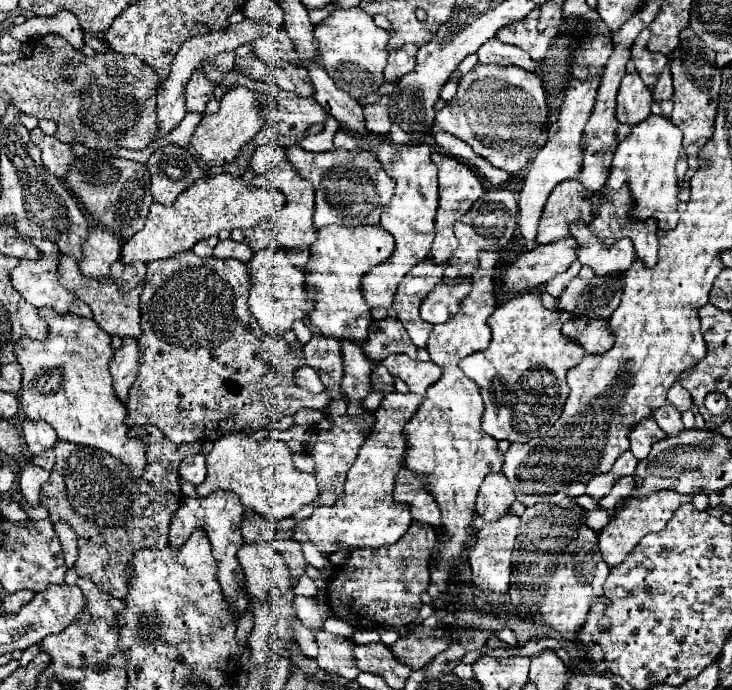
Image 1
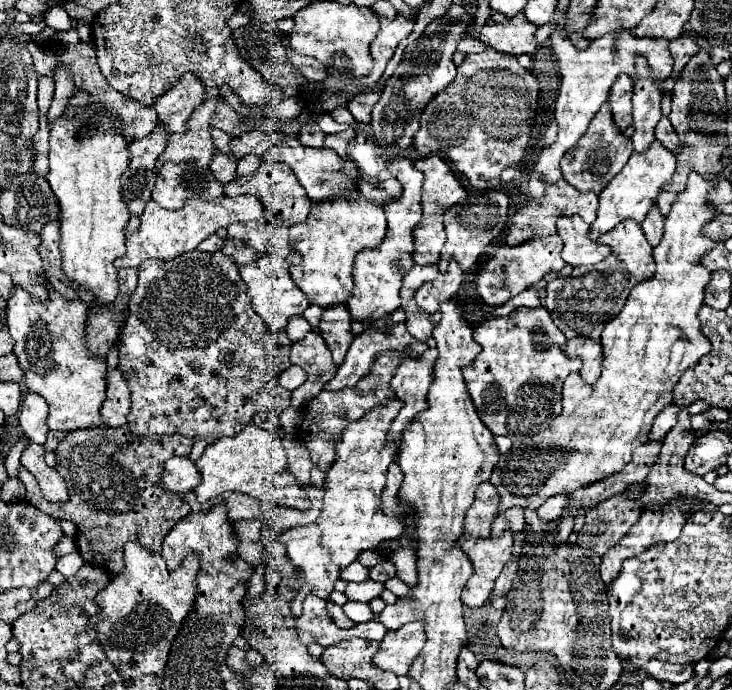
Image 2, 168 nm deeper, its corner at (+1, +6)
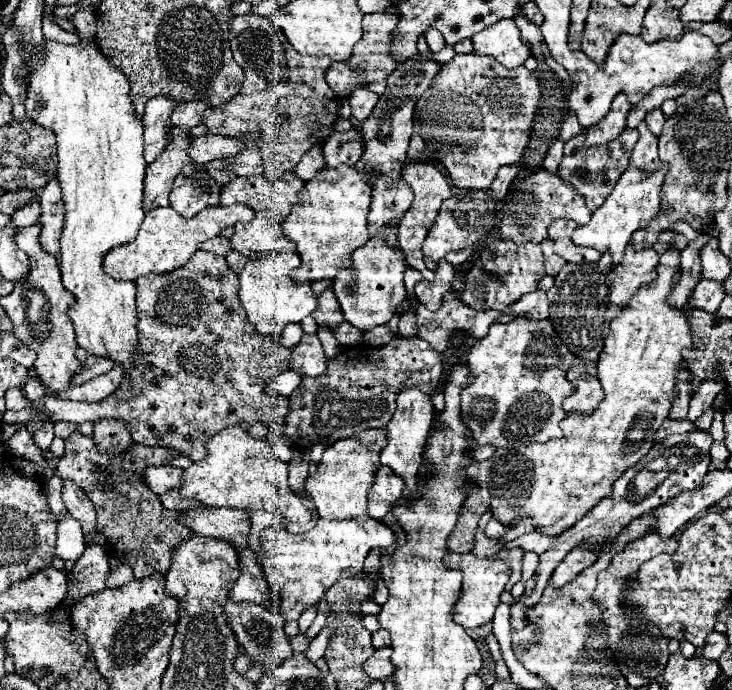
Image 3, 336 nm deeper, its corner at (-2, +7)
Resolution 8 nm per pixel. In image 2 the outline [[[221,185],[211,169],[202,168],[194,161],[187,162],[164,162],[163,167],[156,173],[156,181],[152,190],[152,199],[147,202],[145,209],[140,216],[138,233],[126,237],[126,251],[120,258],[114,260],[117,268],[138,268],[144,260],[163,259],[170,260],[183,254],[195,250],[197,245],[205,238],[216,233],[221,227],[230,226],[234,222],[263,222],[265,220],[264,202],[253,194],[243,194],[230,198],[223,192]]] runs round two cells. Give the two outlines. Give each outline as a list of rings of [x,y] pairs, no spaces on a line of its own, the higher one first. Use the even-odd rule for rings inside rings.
[[[194,161],[164,162],[163,167],[156,173],[156,181],[152,190],[152,200],[165,209],[178,210],[188,199],[215,199],[223,194],[221,185],[211,169],[202,168]]]
[[[224,193],[215,197],[215,199],[188,199],[184,202],[184,206],[182,206],[178,210],[165,209],[155,200],[149,200],[145,209],[140,216],[140,225],[138,233],[130,237],[126,237],[126,251],[124,255],[120,258],[114,260],[114,265],[117,268],[138,268],[141,266],[144,260],[148,259],[163,259],[170,260],[170,258],[176,258],[183,254],[183,252],[189,252],[190,250],[195,250],[197,245],[205,240],[205,238],[211,236],[216,233],[221,227],[230,226],[234,222],[247,222],[247,221],[255,220],[255,222],[263,222],[265,220],[265,210],[264,210],[264,202],[262,199],[257,198],[257,196],[253,194],[243,194],[242,196],[235,196],[234,198],[230,198]]]

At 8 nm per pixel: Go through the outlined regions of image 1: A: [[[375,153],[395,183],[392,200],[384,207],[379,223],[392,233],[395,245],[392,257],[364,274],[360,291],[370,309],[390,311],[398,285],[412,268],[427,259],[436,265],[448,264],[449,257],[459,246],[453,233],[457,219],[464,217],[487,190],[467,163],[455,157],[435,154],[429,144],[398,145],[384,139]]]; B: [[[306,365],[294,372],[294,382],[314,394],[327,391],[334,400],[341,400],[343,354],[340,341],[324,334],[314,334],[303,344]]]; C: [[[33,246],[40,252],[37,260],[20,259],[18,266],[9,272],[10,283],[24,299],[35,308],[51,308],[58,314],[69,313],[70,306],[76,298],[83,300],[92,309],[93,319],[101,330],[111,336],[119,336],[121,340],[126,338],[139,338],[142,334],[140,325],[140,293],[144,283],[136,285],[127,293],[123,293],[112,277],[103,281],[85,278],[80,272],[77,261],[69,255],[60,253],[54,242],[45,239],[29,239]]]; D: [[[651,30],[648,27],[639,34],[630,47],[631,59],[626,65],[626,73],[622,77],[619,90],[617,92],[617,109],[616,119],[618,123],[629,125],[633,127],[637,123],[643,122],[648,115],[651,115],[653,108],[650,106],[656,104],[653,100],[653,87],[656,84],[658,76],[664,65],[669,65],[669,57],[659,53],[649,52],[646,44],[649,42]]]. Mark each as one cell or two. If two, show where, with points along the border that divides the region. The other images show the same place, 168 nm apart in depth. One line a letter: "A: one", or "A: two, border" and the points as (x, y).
A: two, border (432, 152), (431, 161), (437, 170), (438, 202), (433, 221), (434, 236), (427, 258)
B: two, border (306, 365), (309, 365), (315, 371), (325, 390)
C: two, border (61, 253), (56, 264), (56, 278), (65, 289), (71, 291), (77, 297)
D: two, border (632, 59), (633, 66), (641, 81), (651, 92)

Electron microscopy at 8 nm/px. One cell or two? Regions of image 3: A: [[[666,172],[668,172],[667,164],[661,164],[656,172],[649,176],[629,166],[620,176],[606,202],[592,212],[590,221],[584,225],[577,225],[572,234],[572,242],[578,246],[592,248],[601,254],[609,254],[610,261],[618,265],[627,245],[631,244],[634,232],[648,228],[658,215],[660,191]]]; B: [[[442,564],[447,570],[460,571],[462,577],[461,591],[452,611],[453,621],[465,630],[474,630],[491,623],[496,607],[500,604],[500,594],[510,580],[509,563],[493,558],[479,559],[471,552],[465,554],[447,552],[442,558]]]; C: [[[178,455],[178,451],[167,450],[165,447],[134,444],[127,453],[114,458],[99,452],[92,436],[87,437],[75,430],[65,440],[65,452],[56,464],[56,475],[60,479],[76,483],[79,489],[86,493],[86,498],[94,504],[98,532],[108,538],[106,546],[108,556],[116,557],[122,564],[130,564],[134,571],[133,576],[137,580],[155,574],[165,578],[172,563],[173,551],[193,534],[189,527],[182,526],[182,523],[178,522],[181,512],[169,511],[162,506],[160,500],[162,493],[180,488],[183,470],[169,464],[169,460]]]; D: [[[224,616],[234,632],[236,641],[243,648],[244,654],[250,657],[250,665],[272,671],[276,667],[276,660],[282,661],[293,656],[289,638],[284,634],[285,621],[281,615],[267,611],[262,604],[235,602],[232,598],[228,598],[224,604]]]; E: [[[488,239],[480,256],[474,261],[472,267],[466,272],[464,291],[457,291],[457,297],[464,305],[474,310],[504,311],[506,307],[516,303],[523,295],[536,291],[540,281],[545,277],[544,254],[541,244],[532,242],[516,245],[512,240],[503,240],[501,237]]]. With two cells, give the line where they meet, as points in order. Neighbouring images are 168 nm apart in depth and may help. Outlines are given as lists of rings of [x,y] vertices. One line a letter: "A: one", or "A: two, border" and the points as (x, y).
A: one
B: one
C: two, border (168, 464), (150, 465), (141, 473), (142, 481), (159, 496)
D: one
E: one

